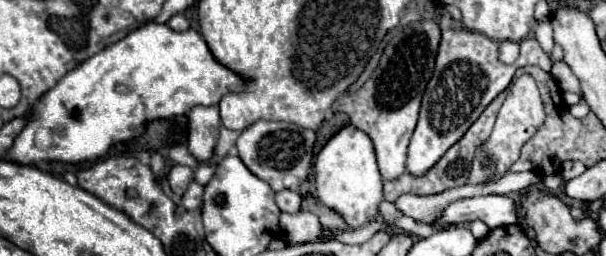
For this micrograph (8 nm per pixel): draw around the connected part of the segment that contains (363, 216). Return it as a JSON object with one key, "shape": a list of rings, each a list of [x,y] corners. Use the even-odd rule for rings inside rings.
{"shape":[[[352,124],[340,128],[318,152],[314,162],[314,174],[318,200],[340,212],[350,228],[360,228],[378,214],[378,204],[384,198],[382,176],[376,164],[372,140],[370,136],[366,136],[366,132],[354,128]]]}

